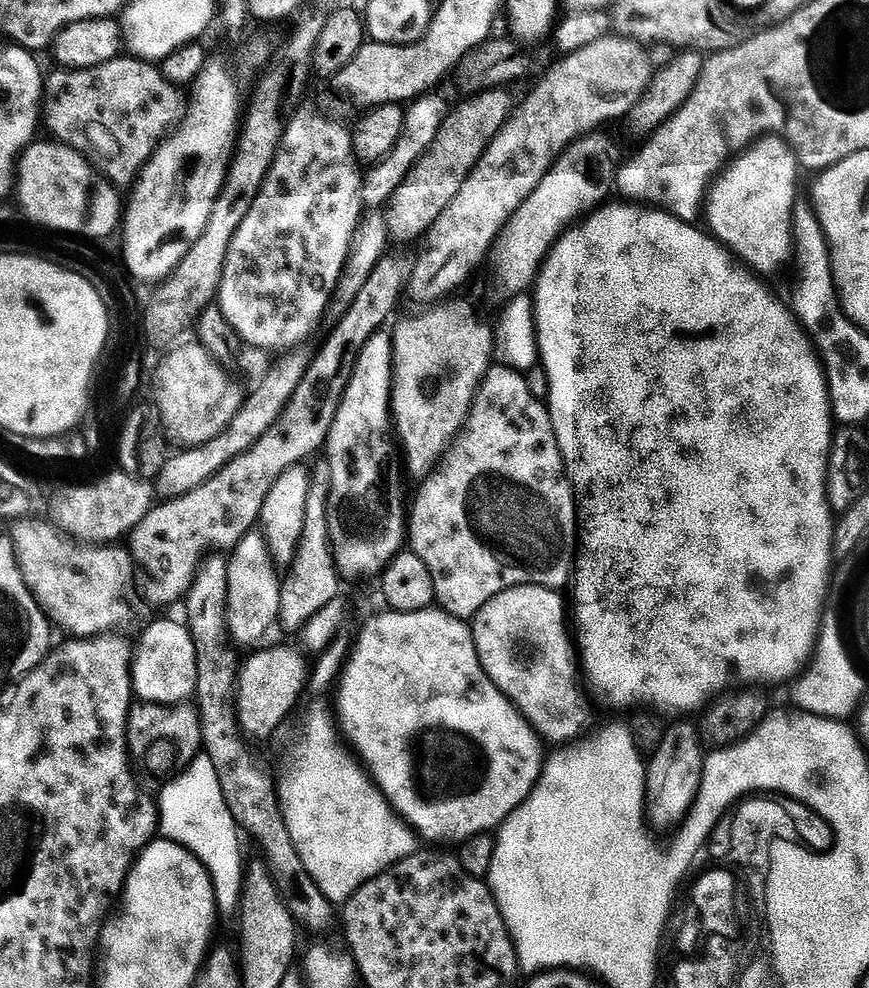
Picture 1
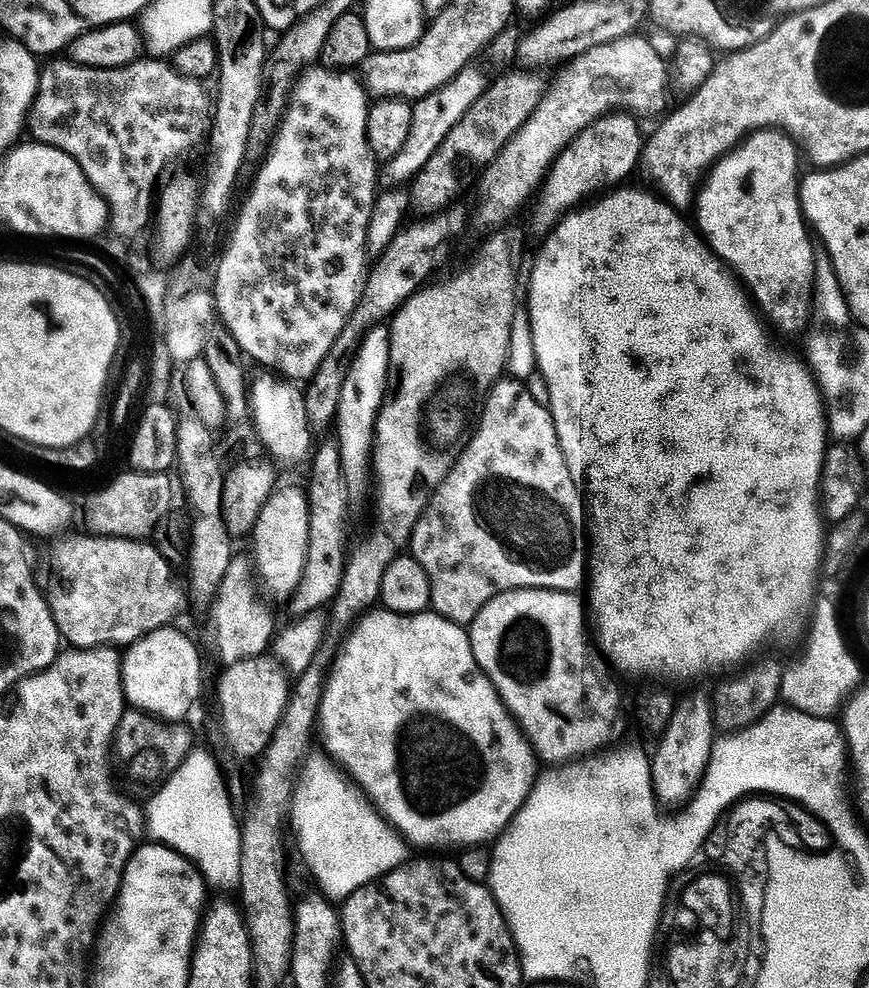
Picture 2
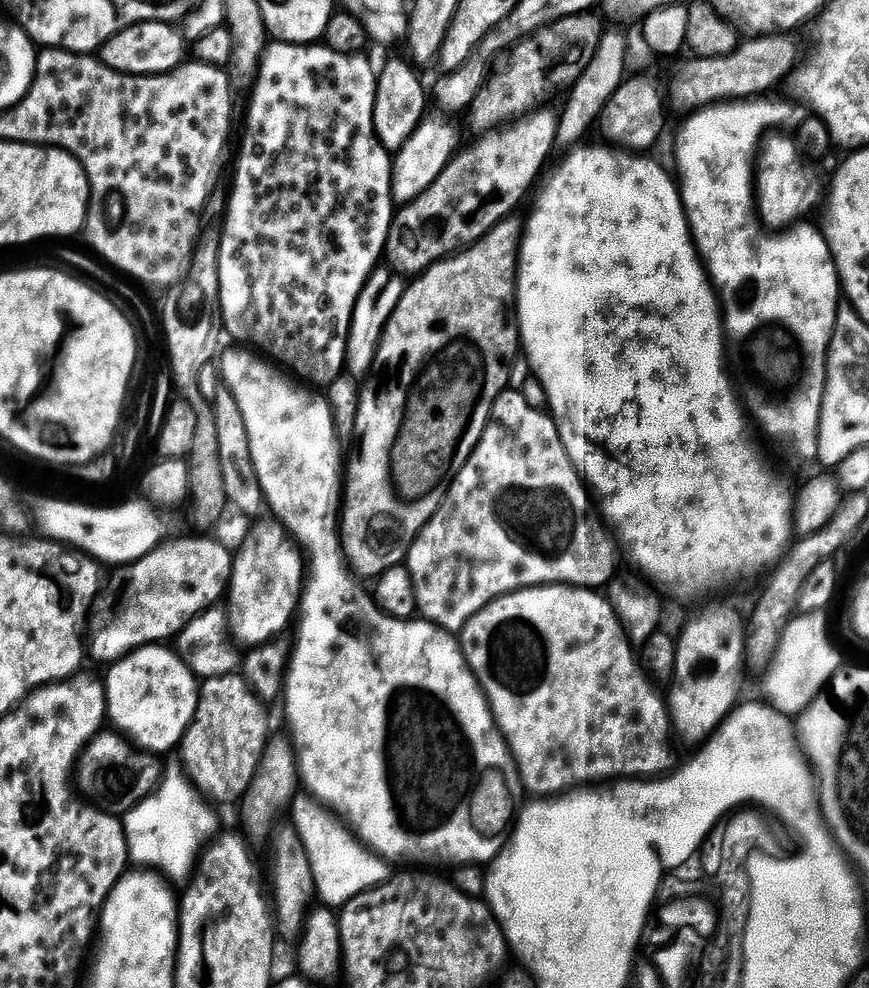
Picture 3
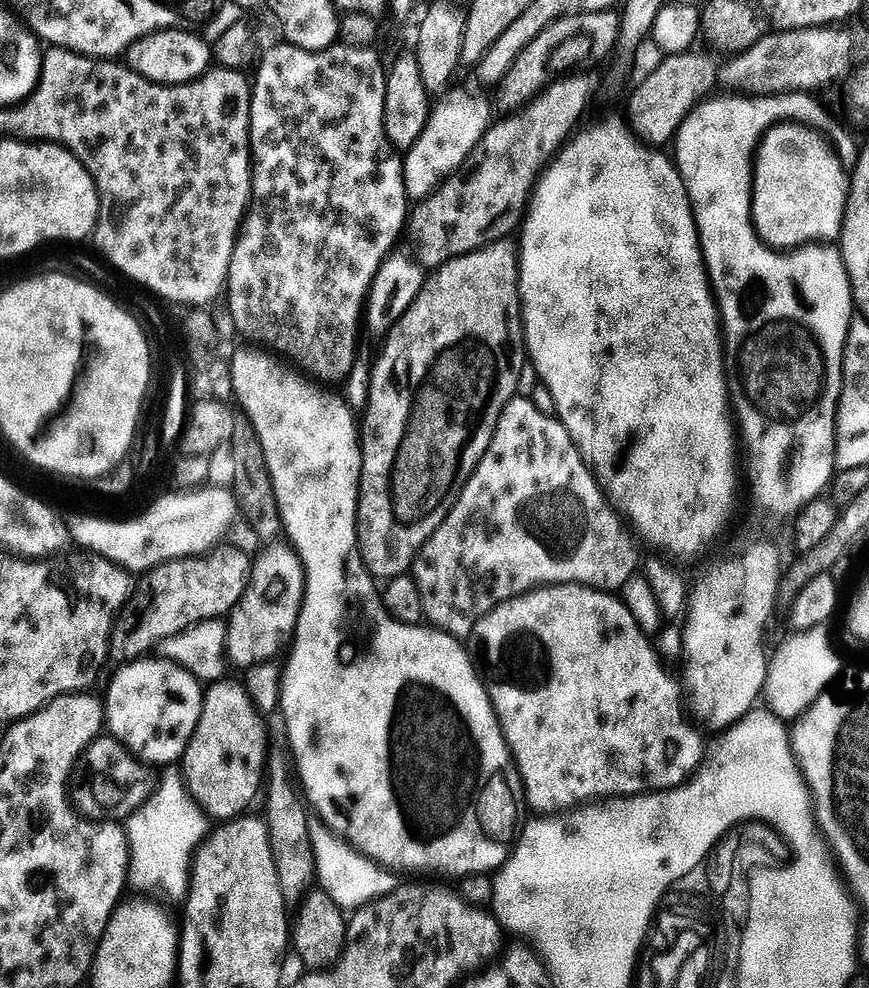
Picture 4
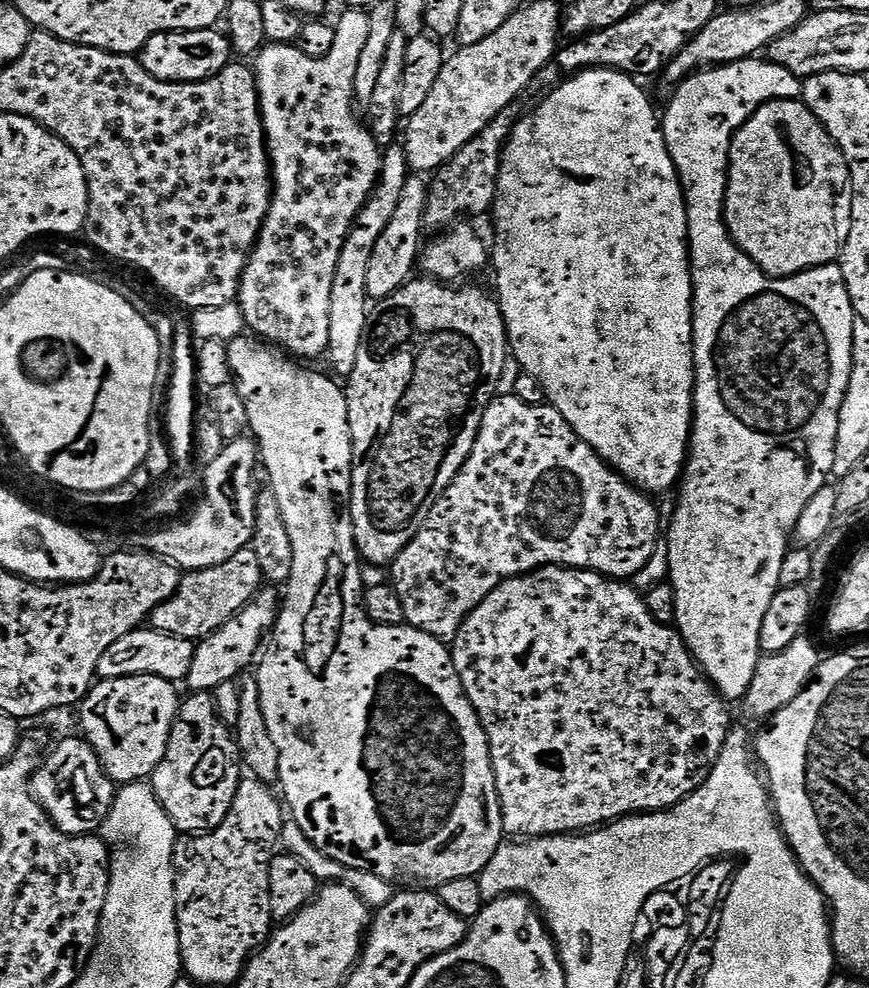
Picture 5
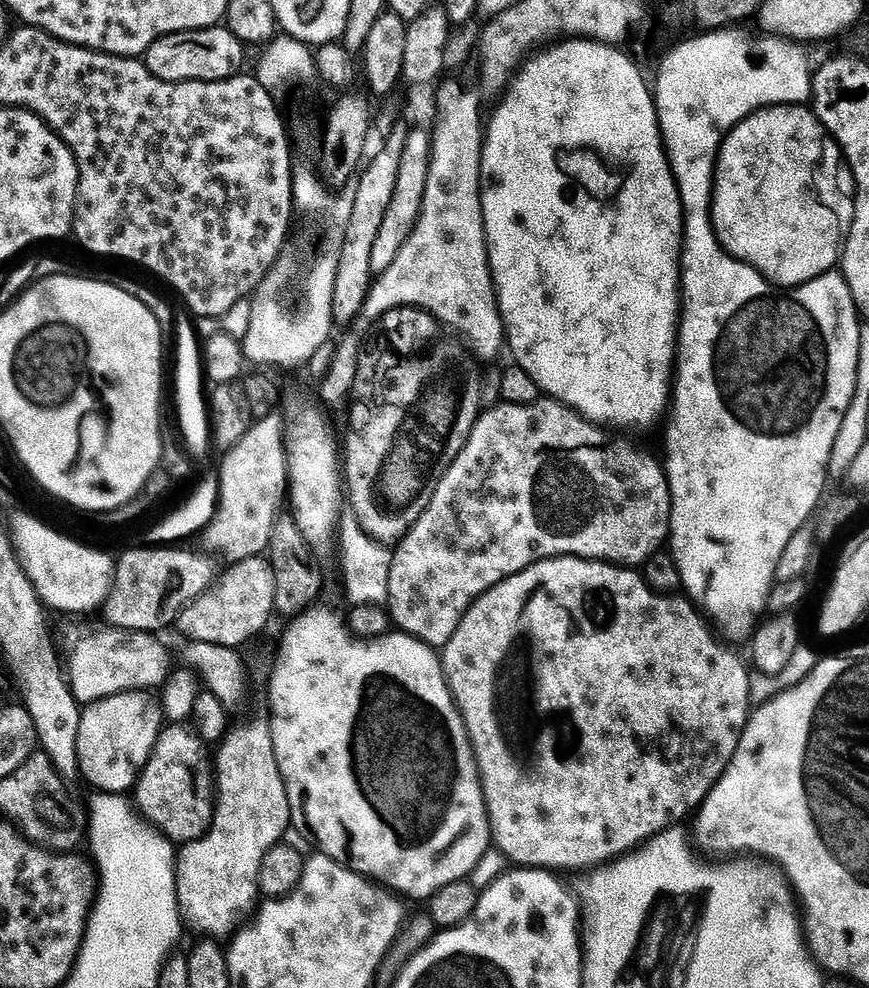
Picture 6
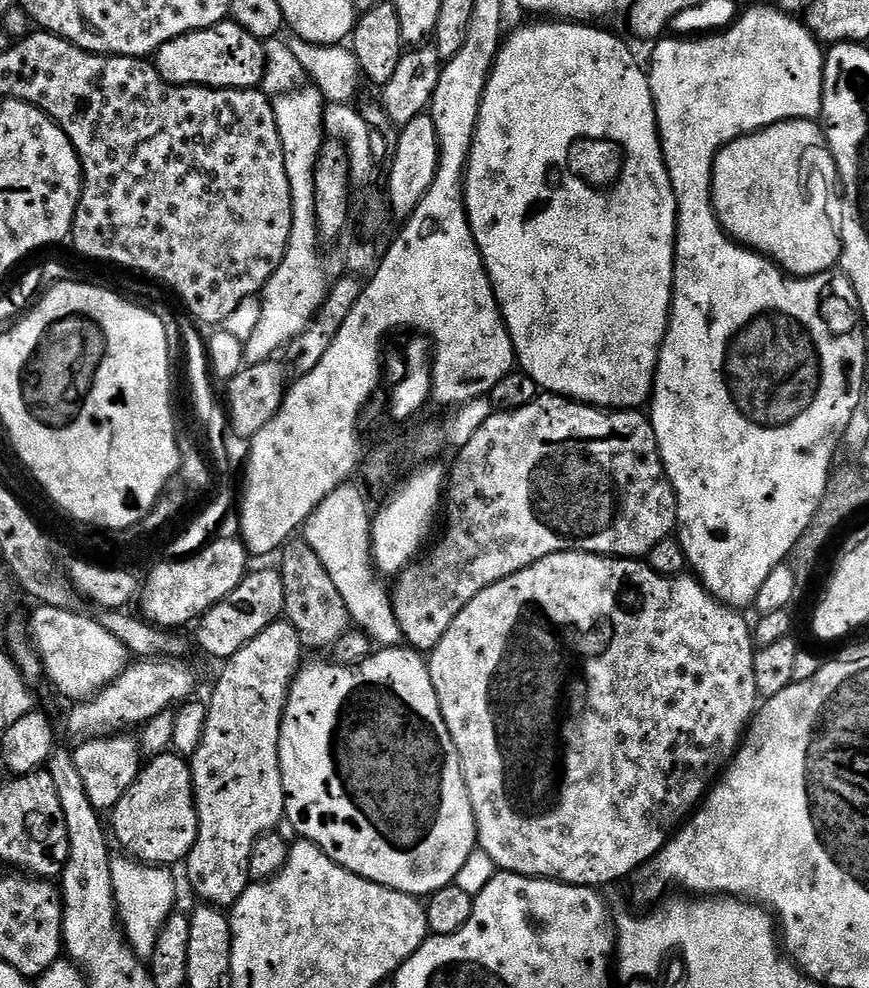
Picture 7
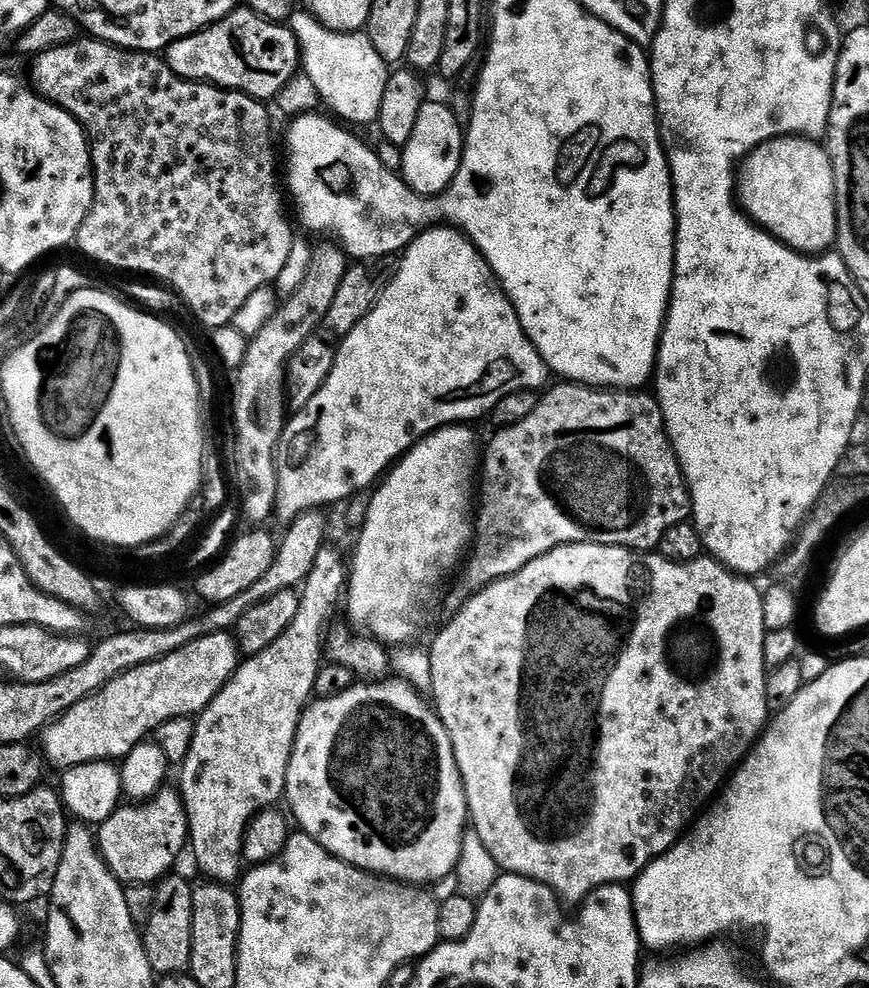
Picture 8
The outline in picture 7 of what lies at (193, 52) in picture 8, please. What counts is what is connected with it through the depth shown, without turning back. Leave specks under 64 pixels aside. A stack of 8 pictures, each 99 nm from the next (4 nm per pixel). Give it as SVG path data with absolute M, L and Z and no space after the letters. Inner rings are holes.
M231 22L218 23L202 32L188 32L166 42L154 53L154 63L170 84L206 88L259 89L266 67L263 43Z

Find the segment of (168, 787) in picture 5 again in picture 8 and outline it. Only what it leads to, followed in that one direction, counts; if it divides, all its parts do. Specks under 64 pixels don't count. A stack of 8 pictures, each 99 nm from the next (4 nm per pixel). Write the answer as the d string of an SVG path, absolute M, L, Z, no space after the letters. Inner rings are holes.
M168 786L161 787L160 791L155 796L143 801L143 802L132 802L125 806L120 806L113 812L112 816L106 818L103 824L99 825L98 828L98 851L101 859L104 860L106 867L112 871L113 875L123 884L124 886L130 886L130 884L148 884L151 885L153 882L159 881L161 878L167 877L168 872L172 868L172 863L180 856L180 851L185 851L186 845L189 843L190 837L188 835L188 813L184 811L183 801L180 799L179 791L173 790L172 792L168 789Z

